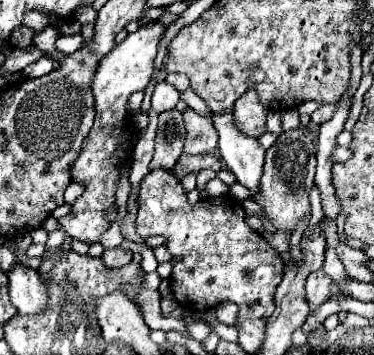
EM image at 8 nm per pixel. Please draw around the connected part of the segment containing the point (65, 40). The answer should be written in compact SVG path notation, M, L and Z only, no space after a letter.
M75 33L75 35L61 35L57 39L57 49L65 55L69 53L75 53L79 47L83 47L83 37L81 33Z

